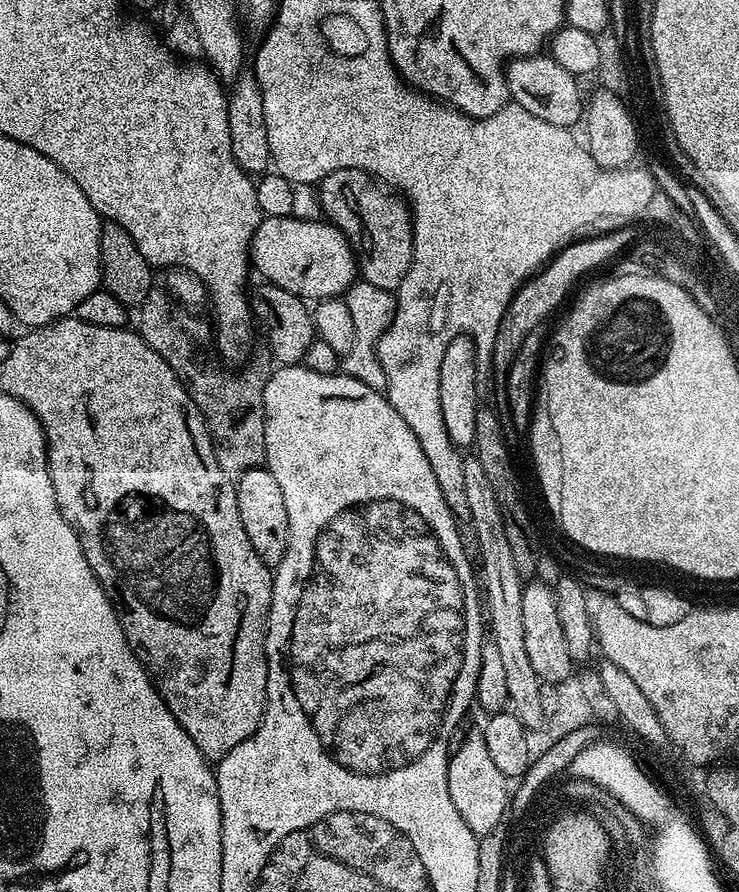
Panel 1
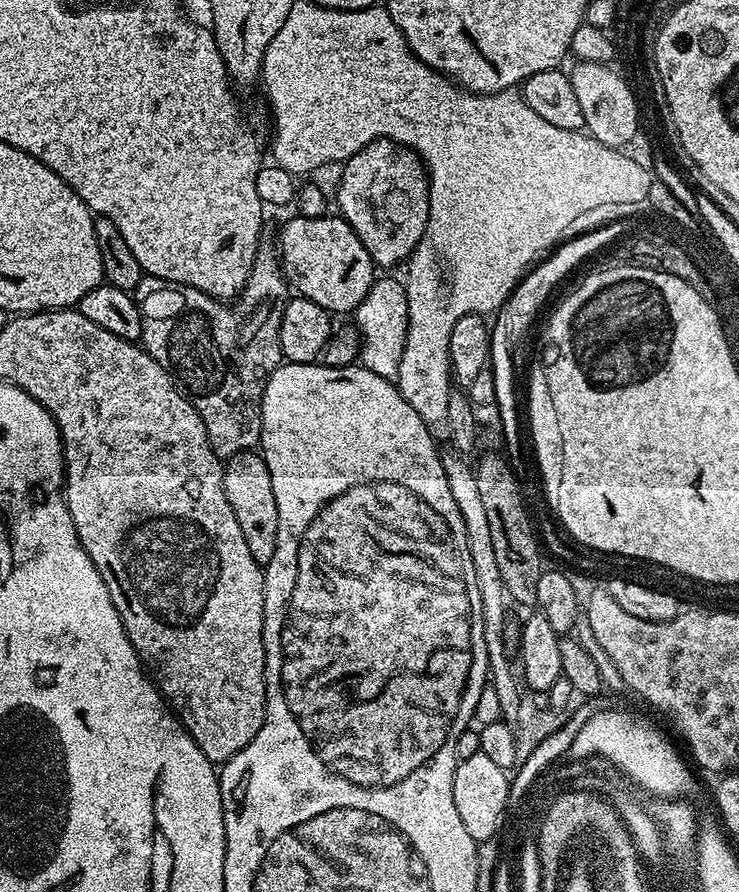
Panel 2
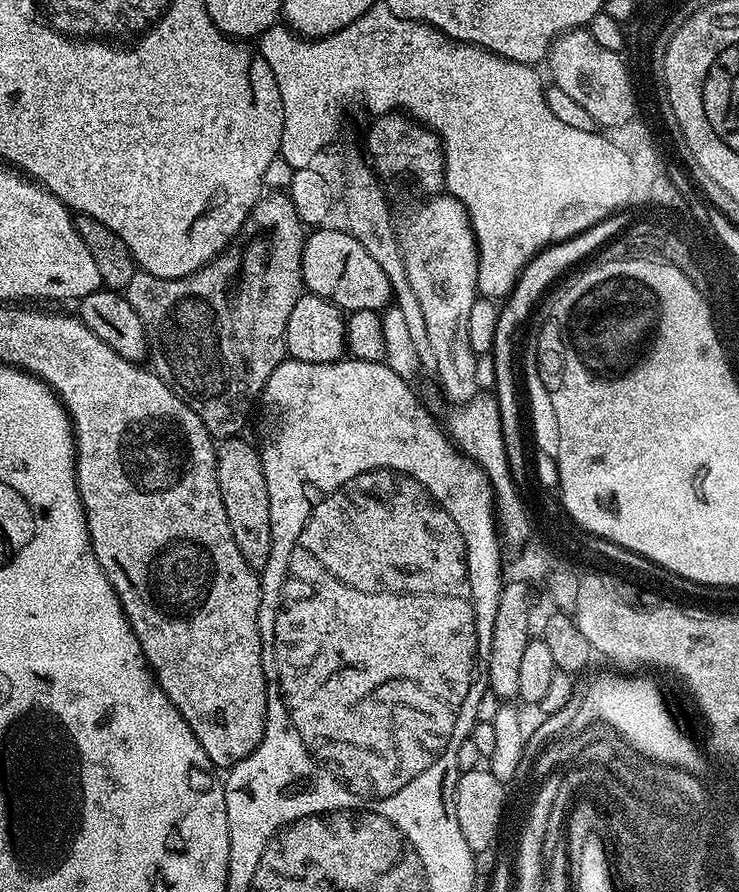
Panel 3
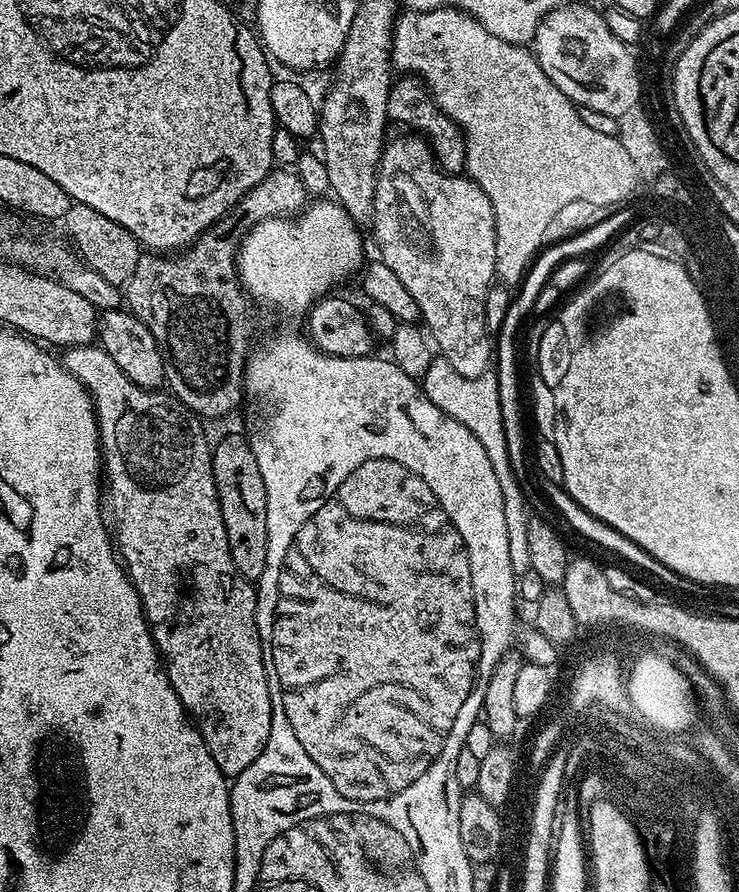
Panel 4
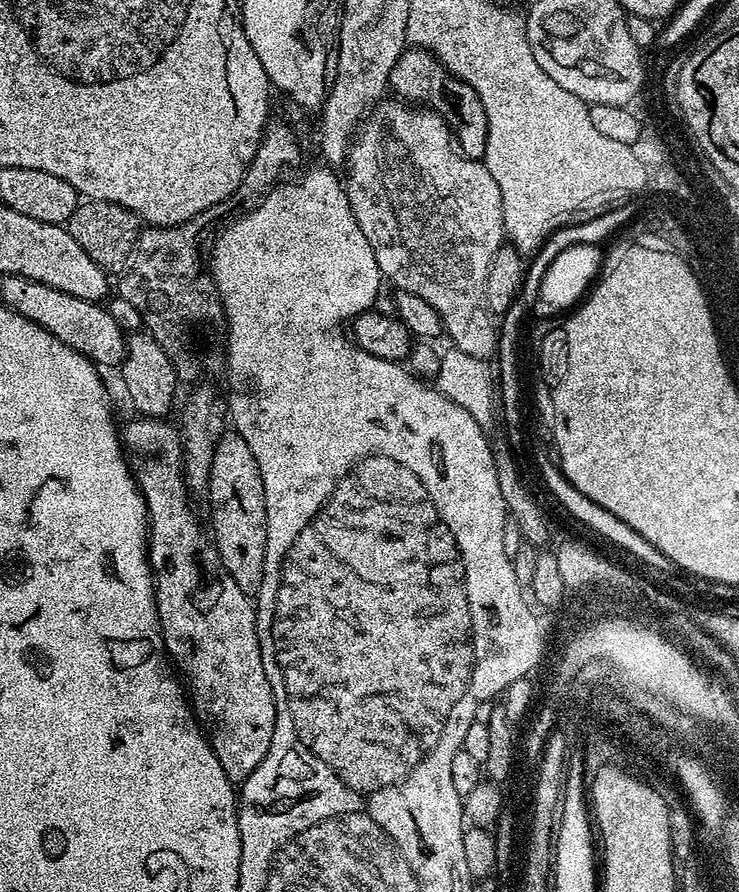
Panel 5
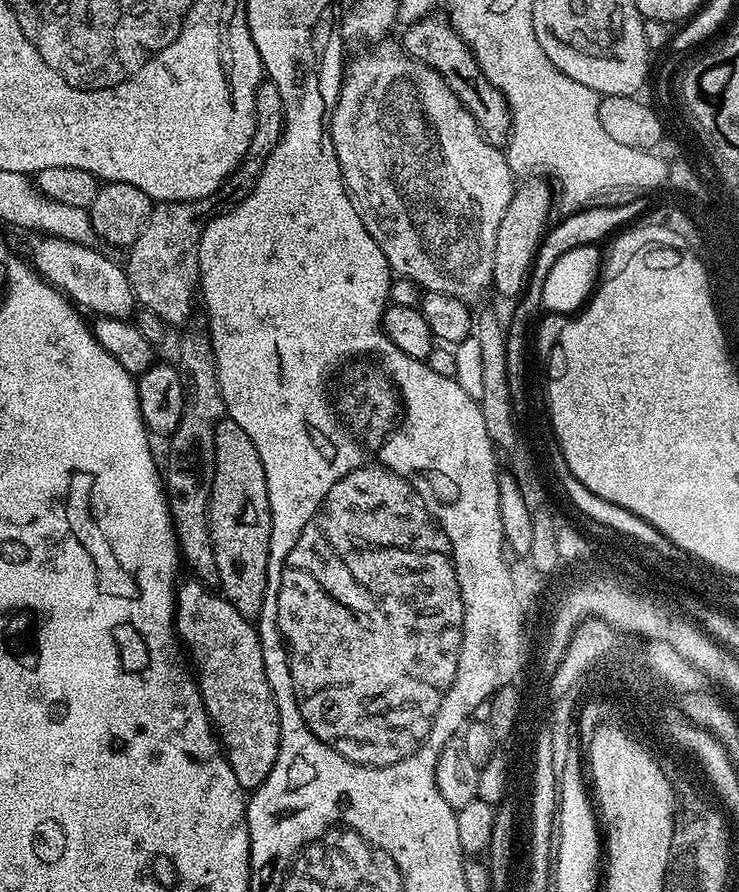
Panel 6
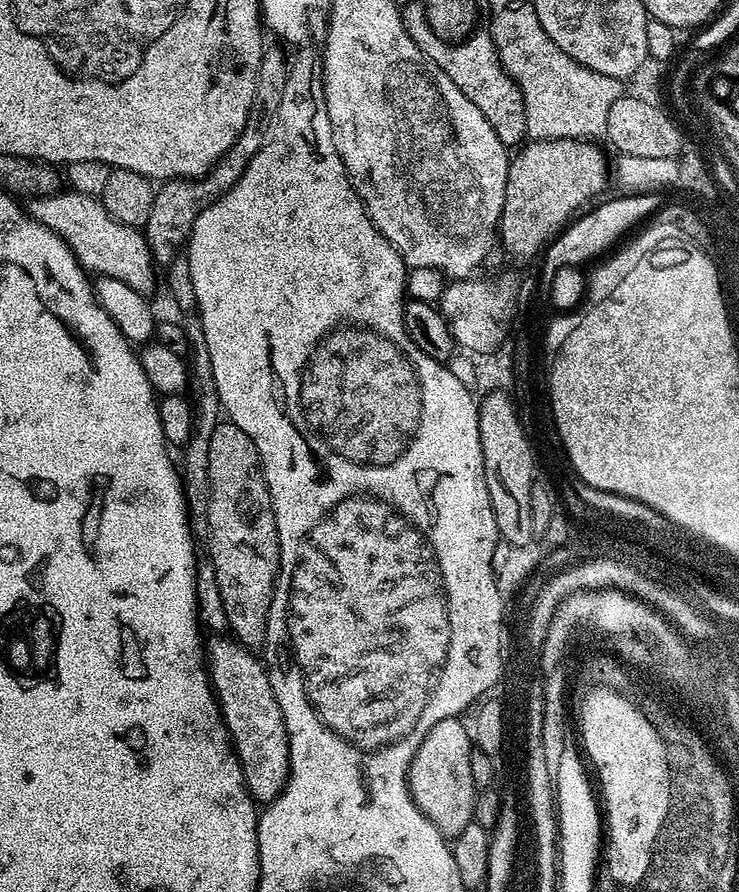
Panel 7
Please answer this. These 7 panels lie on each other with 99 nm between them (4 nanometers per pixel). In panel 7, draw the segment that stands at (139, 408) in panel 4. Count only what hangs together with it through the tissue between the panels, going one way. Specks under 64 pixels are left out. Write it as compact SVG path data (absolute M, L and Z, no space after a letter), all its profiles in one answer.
M228 634L217 635L206 644L206 667L212 691L220 704L220 716L232 738L232 747L240 759L246 790L257 805L267 806L284 791L290 770L290 742L286 722L268 681L267 667L253 649L245 648Z

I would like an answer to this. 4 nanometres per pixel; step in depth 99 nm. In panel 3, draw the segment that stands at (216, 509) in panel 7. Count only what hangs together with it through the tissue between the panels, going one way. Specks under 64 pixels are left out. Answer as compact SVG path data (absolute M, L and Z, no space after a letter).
M231 436L216 444L218 490L222 490L222 506L226 506L226 518L230 522L230 534L234 534L234 546L238 546L238 554L246 558L253 570L262 570L272 549L270 494L266 494L266 478L262 474L257 445L244 439Z

